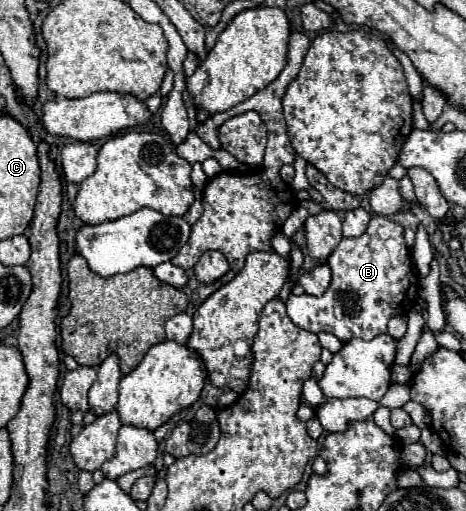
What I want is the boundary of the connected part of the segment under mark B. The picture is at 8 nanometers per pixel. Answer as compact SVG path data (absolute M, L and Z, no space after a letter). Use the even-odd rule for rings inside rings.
M373 215L367 231L355 239L341 239L327 259L333 279L321 297L289 295L287 315L311 333L333 333L347 343L353 337L371 341L387 333L387 323L395 315L405 315L419 301L417 277L411 269L411 253L403 241L403 227L387 217ZM397 251L397 257L393 257Z

